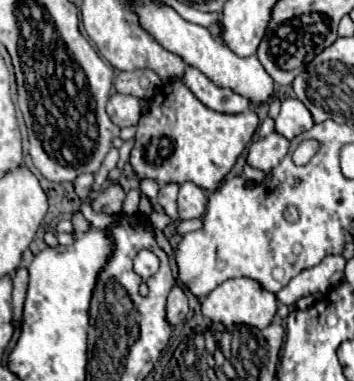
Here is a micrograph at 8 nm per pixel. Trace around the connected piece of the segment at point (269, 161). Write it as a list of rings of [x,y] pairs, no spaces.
[[[270,133],[264,139],[256,139],[248,149],[248,165],[260,171],[270,171],[288,153],[290,141],[278,133]]]

